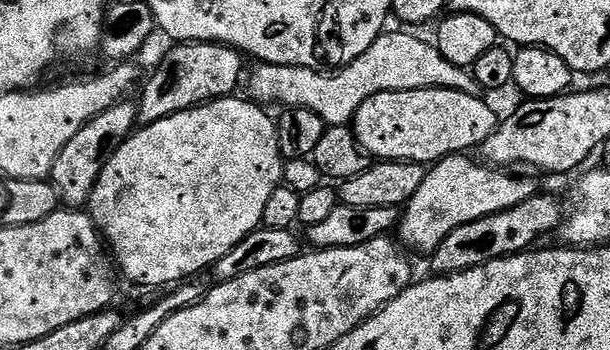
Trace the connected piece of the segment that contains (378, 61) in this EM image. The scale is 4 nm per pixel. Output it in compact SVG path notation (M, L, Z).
M392 29L381 34L371 49L367 49L367 53L334 71L316 71L274 63L257 63L254 68L247 75L247 95L252 102L258 105L278 103L281 109L311 109L311 113L319 113L322 121L330 127L352 124L359 105L363 105L367 97L375 97L375 93L421 88L447 88L448 91L463 92L477 98L482 98L485 93L472 74L466 68L452 65L447 57L439 53L436 44Z

